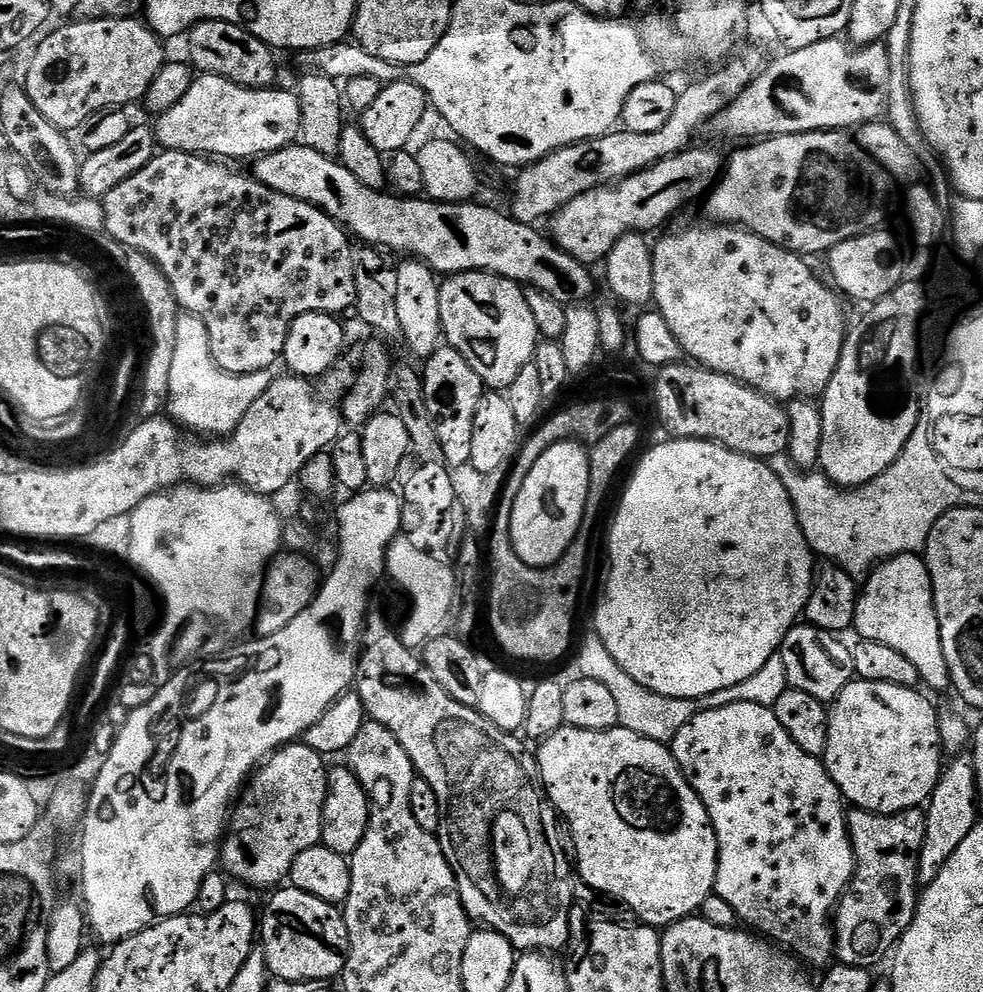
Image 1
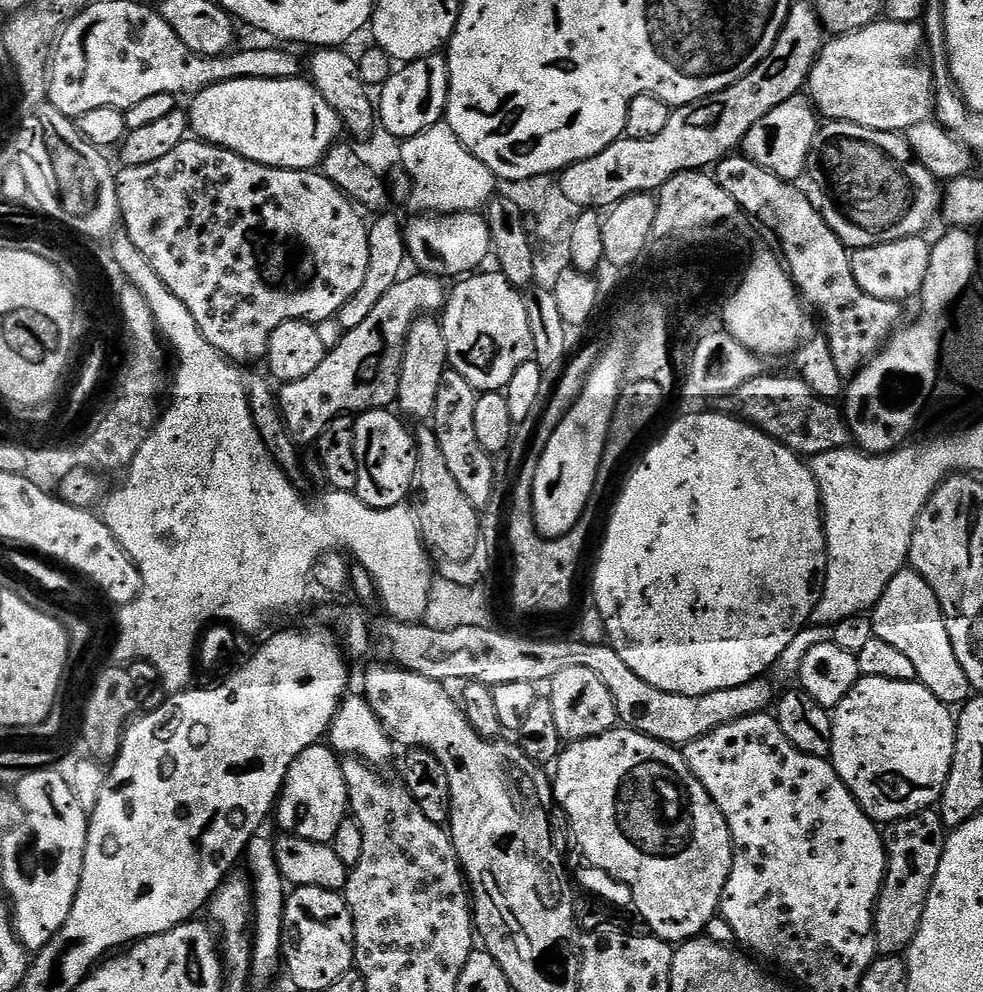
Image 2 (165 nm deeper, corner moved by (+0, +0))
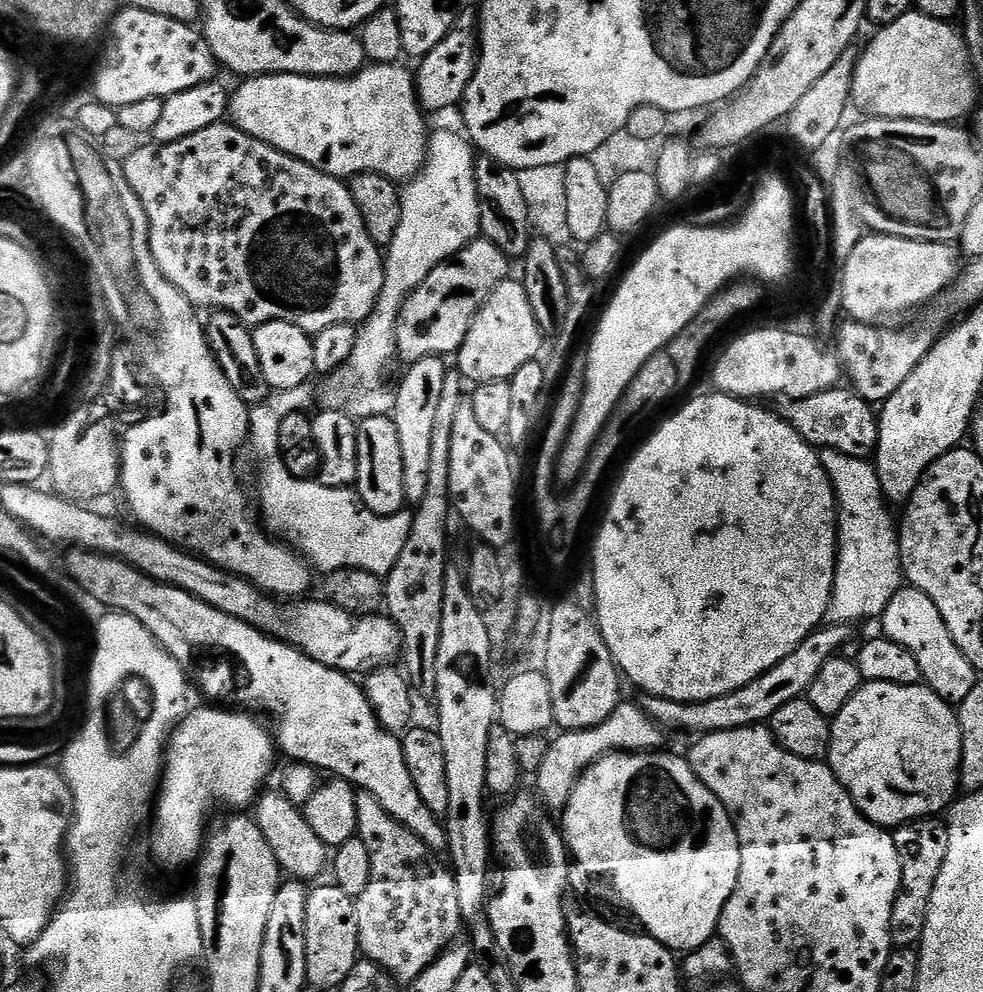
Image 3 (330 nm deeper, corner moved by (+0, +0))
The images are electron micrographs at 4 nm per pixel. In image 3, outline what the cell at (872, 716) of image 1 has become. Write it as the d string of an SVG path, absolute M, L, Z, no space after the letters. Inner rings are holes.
M890 682L861 683L854 698L850 698L850 702L846 702L846 706L842 706L842 710L831 721L831 726L832 737L830 738L826 763L838 778L840 785L848 791L850 798L856 803L856 809L870 822L874 822L882 828L895 830L902 824L911 824L913 820L939 817L957 799L964 729L960 726L957 709L923 683L911 684L910 686L898 686Z

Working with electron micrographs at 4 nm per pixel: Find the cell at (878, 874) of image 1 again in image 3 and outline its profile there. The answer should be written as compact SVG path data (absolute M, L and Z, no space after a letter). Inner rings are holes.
M940 818L913 820L911 824L902 824L895 829L892 837L902 862L902 882L894 898L894 910L890 914L890 934L897 949L908 950L919 945L924 933L930 894L934 894L934 882L938 882L942 862L946 862L948 825Z

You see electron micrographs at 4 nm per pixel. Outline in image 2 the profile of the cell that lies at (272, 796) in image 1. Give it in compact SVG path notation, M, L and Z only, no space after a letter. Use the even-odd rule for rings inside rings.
M323 743L302 750L302 754L298 754L295 762L288 767L284 787L280 789L280 795L274 805L275 827L281 833L291 834L303 840L331 844L334 834L338 834L338 826L342 826L342 822L349 812L348 791L346 790L346 778L341 757Z

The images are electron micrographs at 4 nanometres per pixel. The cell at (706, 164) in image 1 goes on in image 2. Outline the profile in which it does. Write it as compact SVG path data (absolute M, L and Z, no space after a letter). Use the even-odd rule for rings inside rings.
M798 95L782 102L782 106L778 106L770 114L766 114L766 118L762 118L762 122L758 122L752 127L746 134L742 145L745 157L782 180L793 182L800 180L798 178L803 174L808 160L810 164L816 134L822 127L815 107L806 100L804 104L804 100L803 95Z

